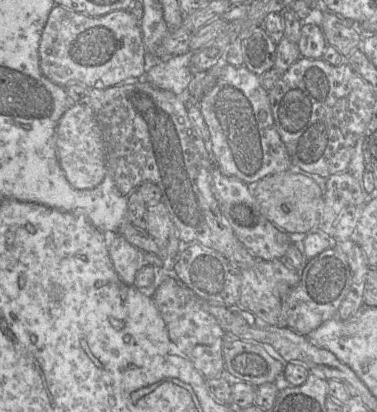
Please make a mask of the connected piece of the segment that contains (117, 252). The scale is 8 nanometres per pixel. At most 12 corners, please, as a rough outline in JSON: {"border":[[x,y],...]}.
{"border":[[123,236],[108,237],[113,268],[134,286],[142,253]]}

